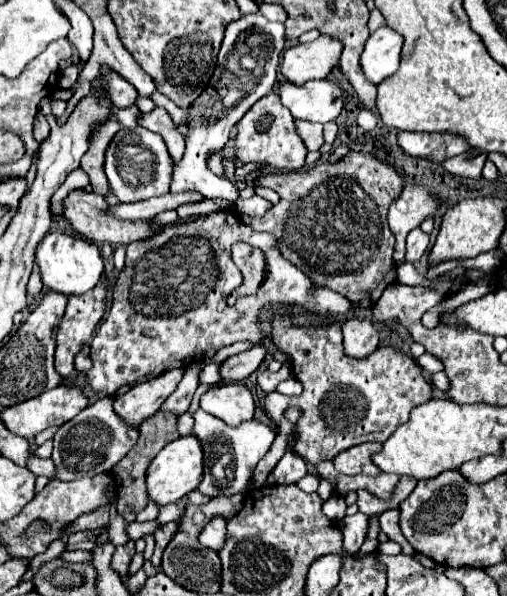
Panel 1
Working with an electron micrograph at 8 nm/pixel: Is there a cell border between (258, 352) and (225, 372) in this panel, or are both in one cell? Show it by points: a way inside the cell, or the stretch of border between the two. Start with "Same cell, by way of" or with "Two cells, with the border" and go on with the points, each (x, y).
Same cell, by way of (240, 370)

